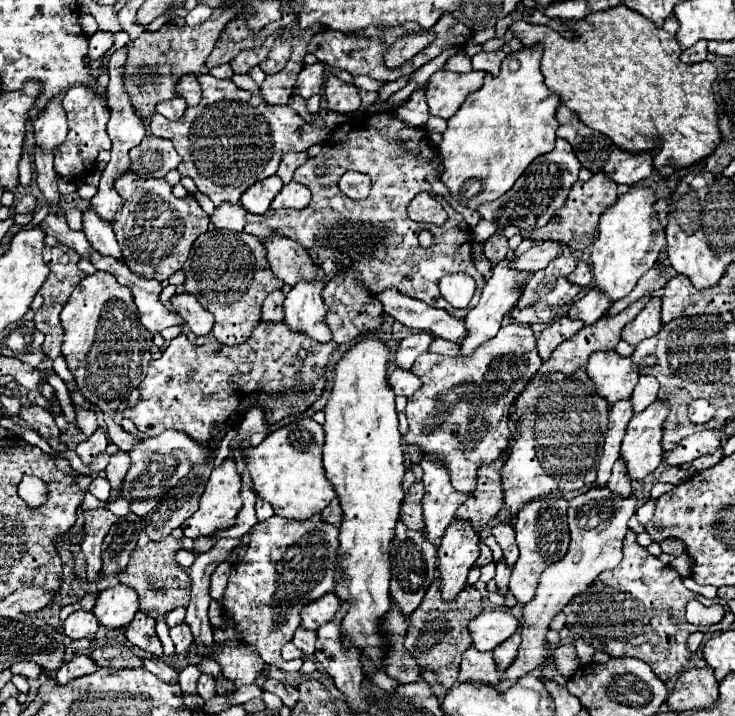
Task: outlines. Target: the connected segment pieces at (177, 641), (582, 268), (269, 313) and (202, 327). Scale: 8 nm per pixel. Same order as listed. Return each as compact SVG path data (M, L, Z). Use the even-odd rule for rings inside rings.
M186 623L178 625L178 627L172 627L170 629L170 637L174 641L174 647L176 647L176 653L178 655L184 655L190 651L194 639L192 639L192 633L190 633L190 627Z
M578 261L576 269L566 277L570 283L576 283L580 287L588 287L592 283L592 271L590 265L586 261Z
M274 291L266 297L264 307L262 307L262 321L270 321L270 323L280 323L284 321L284 293L282 291Z
M190 293L176 295L172 297L172 305L174 305L174 311L190 325L190 329L196 335L208 335L212 331L214 317L196 301L194 295Z

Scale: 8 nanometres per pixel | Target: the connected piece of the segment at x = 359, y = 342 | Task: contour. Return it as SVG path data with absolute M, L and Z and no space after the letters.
M362 333L354 341L354 345L340 357L340 361L334 365L334 377L332 377L332 389L328 403L324 405L326 423L324 423L324 469L326 477L336 489L336 495L340 497L340 505L344 511L344 521L340 525L340 547L338 547L338 575L334 593L350 603L350 609L342 621L342 635L372 659L376 667L382 663L382 649L384 641L378 631L380 617L390 607L390 541L394 537L394 525L398 521L398 513L402 507L404 491L400 489L402 477L404 477L404 451L400 443L400 431L398 431L398 417L396 417L396 403L394 403L394 391L388 385L388 365L394 357L394 351L388 349L386 341L378 337L378 333Z

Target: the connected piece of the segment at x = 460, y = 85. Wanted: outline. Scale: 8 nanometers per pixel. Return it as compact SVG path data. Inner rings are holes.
M444 69L436 71L426 85L430 115L450 119L464 103L466 93L472 93L482 87L482 79L484 79L482 71L470 73L452 73Z

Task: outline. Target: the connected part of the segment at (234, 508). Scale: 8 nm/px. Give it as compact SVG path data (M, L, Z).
M224 459L224 463L220 467L216 467L206 483L206 489L200 497L200 507L198 511L184 521L182 529L184 535L190 539L196 539L200 535L212 535L216 529L226 529L230 525L234 525L234 517L242 507L242 499L240 499L240 487L242 487L242 477L236 471L236 463L234 459Z

